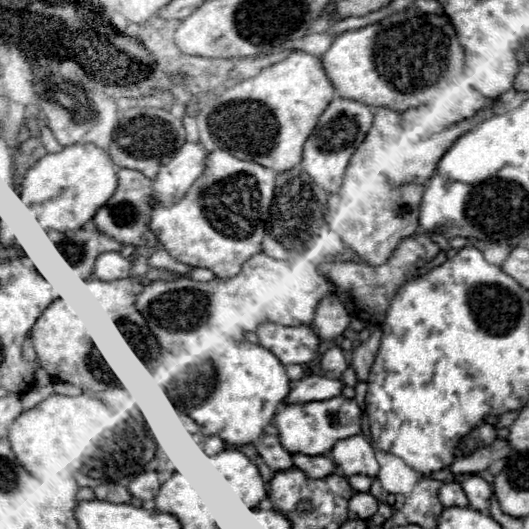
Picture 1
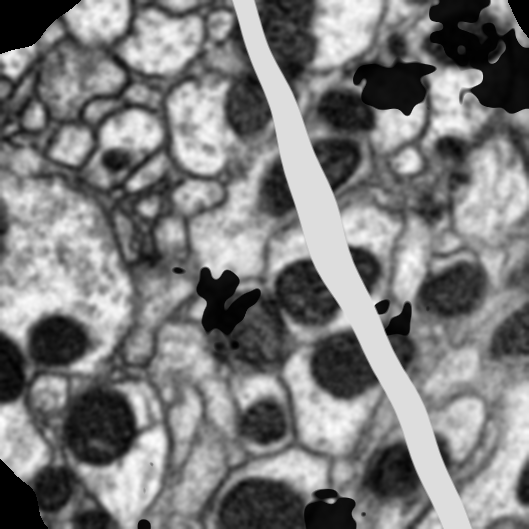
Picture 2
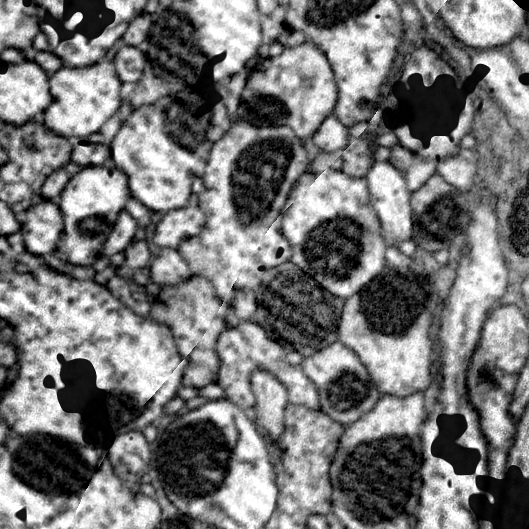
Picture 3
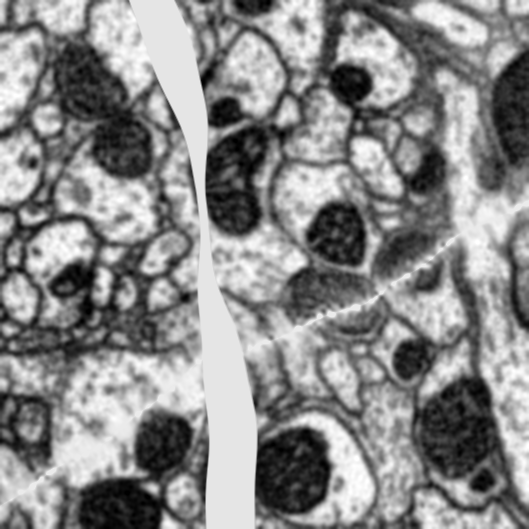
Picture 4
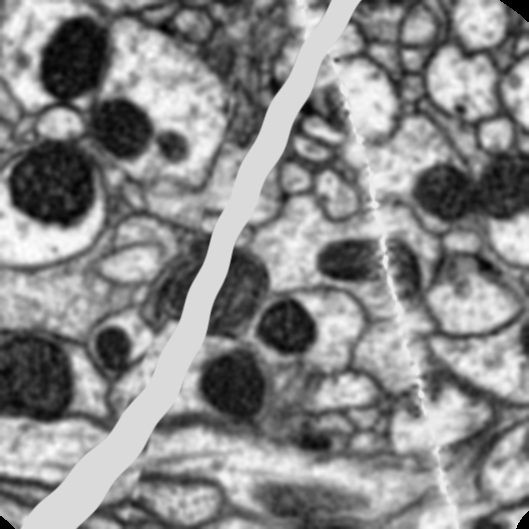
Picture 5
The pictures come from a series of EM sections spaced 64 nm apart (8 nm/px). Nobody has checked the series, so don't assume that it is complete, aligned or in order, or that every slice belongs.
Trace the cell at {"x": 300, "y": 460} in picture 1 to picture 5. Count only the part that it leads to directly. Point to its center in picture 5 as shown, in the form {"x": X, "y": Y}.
{"x": 385, "y": 54}

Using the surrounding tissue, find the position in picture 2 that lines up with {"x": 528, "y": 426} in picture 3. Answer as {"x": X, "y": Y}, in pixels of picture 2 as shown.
{"x": 422, "y": 528}

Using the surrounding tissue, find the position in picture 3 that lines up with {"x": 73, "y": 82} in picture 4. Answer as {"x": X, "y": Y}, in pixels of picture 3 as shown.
{"x": 163, "y": 37}

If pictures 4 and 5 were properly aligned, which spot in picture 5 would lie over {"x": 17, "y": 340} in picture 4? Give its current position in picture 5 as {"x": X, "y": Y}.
{"x": 283, "y": 17}

